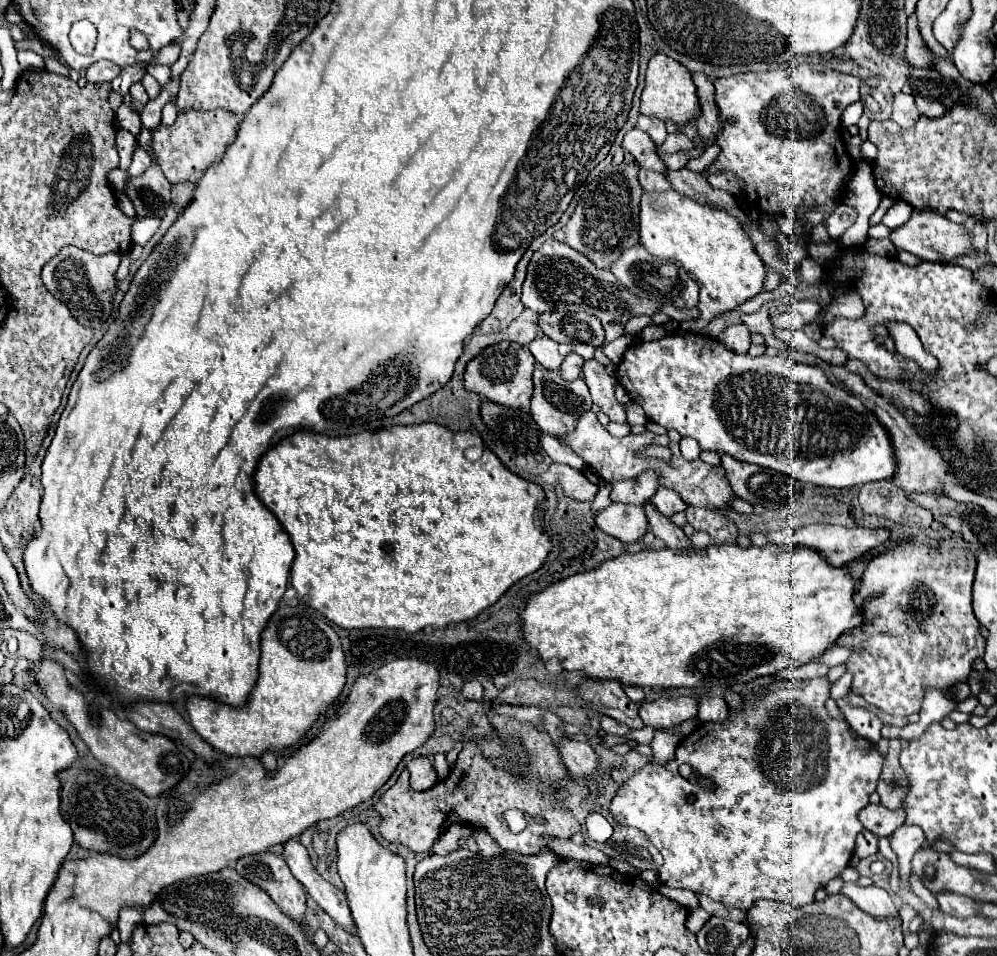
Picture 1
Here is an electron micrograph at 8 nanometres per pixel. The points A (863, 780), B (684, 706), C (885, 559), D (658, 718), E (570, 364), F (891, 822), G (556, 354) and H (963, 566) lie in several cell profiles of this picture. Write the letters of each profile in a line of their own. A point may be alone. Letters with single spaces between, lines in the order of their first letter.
A
B D
C H
E
F
G

